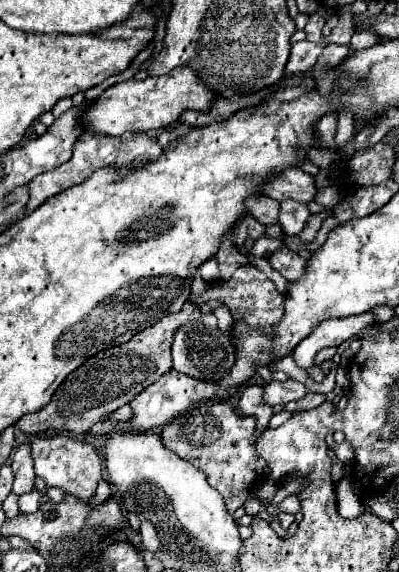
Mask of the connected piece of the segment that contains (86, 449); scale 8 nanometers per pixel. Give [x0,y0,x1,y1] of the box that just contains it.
[31,435,103,499]

